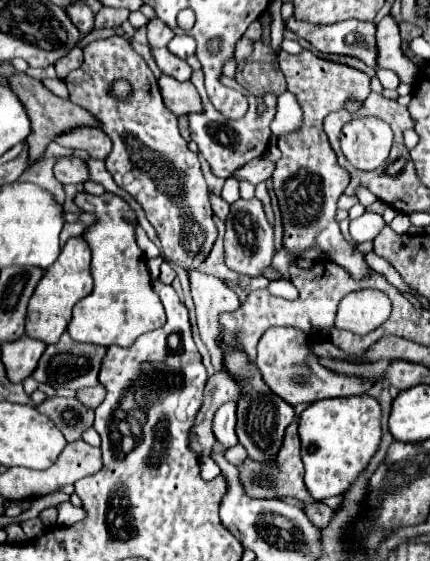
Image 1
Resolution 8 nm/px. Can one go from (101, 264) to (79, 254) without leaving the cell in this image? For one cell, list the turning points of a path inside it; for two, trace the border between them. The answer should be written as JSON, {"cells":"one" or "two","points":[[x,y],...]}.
{"cells":"two","points":[[67,332],[76,303],[80,299],[87,297],[93,289],[90,269],[91,251],[82,236]]}

